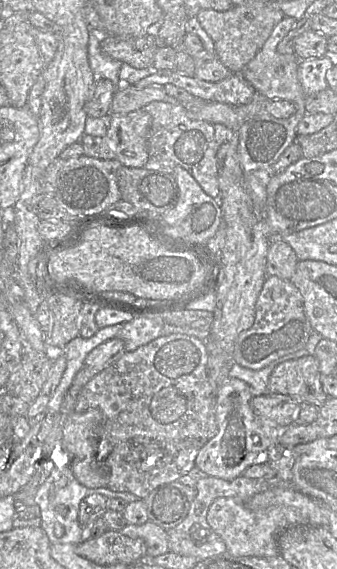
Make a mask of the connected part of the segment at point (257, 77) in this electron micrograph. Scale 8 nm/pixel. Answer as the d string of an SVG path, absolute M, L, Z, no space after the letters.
M284 17L273 29L271 35L264 43L260 51L254 58L242 69L241 75L253 86L258 94L265 96L269 100L288 100L291 101L300 117L307 113L305 110L306 94L303 91L298 78L298 65L300 60L295 54L280 54L277 51L279 42L295 26L297 20L292 17Z

